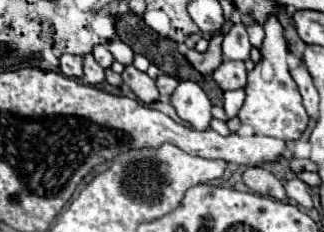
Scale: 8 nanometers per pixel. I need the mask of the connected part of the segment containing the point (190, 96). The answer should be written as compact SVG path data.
M180 81L178 89L172 93L170 103L178 111L178 115L184 121L188 121L194 129L198 131L210 129L212 103L200 89L200 85L196 85L194 81Z

